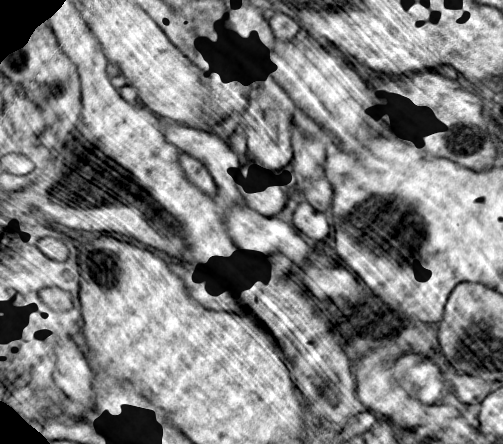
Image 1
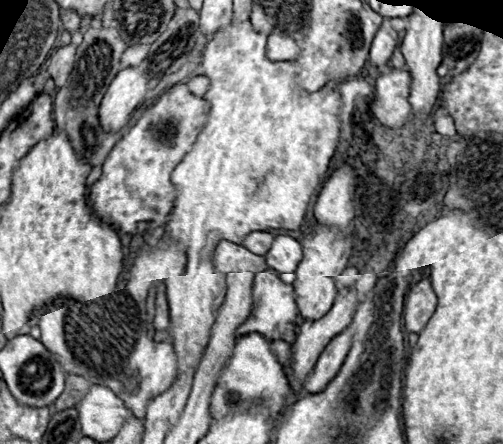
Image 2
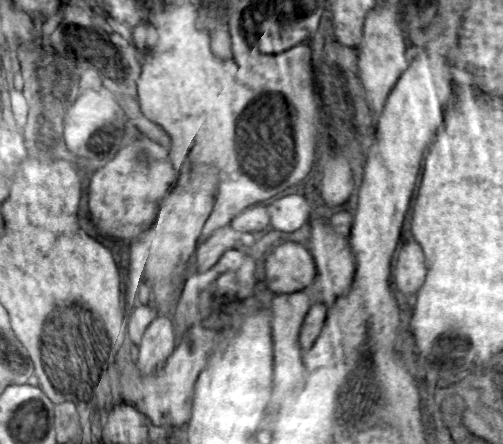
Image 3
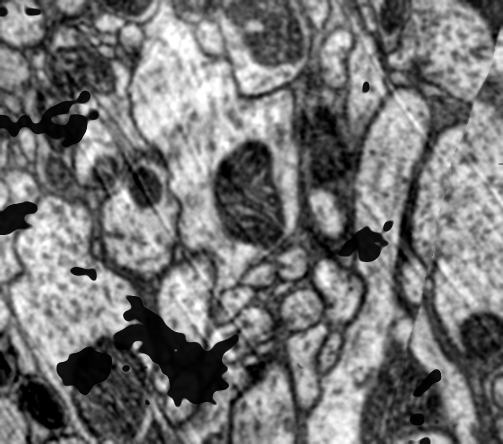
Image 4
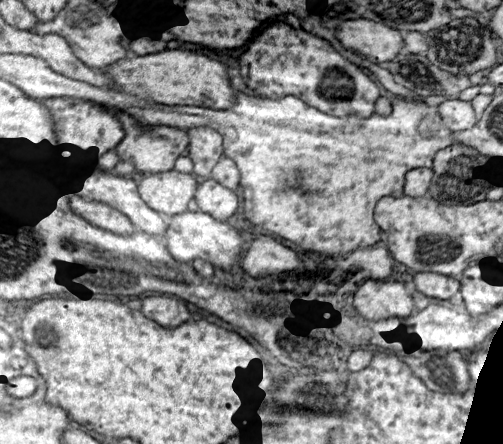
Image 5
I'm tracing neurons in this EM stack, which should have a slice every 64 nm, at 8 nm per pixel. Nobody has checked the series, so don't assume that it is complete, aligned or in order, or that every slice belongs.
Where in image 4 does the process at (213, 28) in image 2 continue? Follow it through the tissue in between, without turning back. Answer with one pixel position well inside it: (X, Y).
(132, 39)

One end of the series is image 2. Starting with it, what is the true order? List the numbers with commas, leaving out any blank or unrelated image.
2, 5, 1, 4, 3

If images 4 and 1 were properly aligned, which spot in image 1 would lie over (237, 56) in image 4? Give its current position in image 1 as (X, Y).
(491, 297)

